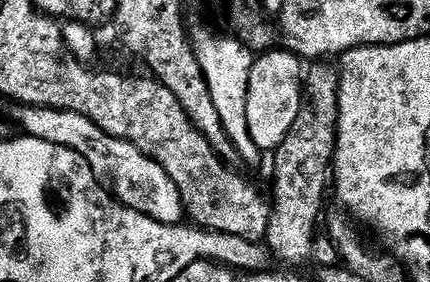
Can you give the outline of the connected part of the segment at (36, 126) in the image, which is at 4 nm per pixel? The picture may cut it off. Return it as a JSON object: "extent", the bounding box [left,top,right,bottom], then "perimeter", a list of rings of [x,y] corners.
{"extent":[16,105,185,225],"perimeter":[[[20,105],[17,110],[16,121],[20,124],[21,134],[72,149],[82,155],[82,159],[90,163],[100,184],[107,187],[112,196],[126,207],[167,225],[178,225],[185,220],[184,200],[174,179],[166,175],[166,171],[154,158],[138,151],[138,147],[128,141],[111,137],[106,130],[86,119],[86,115],[78,115],[74,111],[62,111],[41,105]]]}

